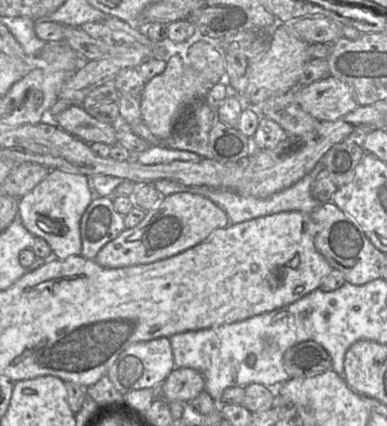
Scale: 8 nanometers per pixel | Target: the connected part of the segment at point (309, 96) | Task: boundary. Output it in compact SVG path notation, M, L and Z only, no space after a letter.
M328 76L294 90L297 104L319 122L336 121L358 107L351 88Z

